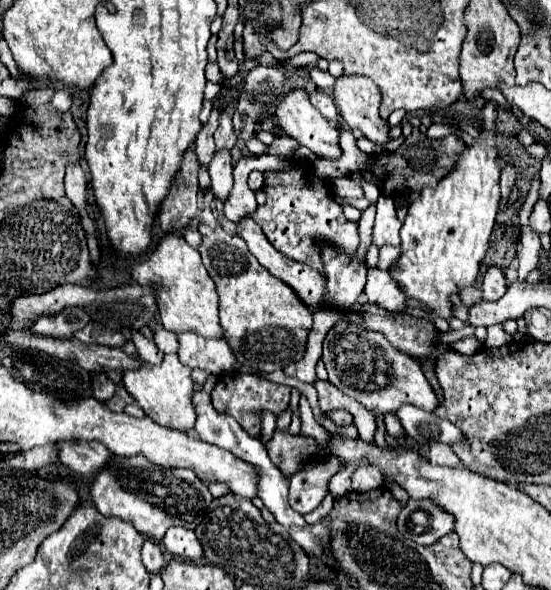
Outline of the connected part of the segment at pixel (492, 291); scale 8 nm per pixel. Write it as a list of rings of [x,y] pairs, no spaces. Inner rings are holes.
[[[489,267],[489,271],[485,273],[483,279],[483,299],[485,301],[497,301],[503,297],[503,293],[507,291],[507,281],[505,281],[505,273],[499,267]]]

